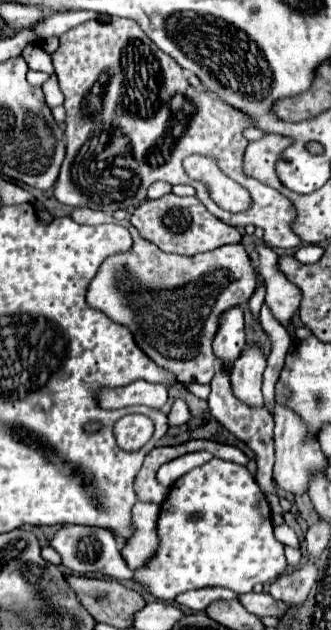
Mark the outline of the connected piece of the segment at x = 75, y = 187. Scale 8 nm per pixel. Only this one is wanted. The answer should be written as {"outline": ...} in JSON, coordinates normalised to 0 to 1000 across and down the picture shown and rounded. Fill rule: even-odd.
{"outline":[[[344,30],[332,37],[260,33],[181,59],[181,75],[157,87],[163,113],[193,148],[199,173],[199,249],[181,265],[181,278],[163,294],[163,313],[211,329],[266,329],[302,332],[314,338],[344,338],[356,332],[399,332],[441,319],[441,303],[471,287],[502,287],[514,294],[562,290],[592,300],[592,316],[653,341],[665,351],[701,360],[773,357],[798,363],[798,386],[816,392],[894,395],[912,389],[912,379],[888,370],[882,354],[894,348],[894,332],[876,316],[846,310],[834,300],[810,300],[798,290],[737,278],[737,237],[743,221],[731,208],[761,202],[761,189],[737,179],[689,170],[647,151],[622,144],[586,144],[544,103],[495,87],[411,40],[399,30]],[[568,246],[622,246],[653,252],[671,275],[725,290],[761,310],[761,332],[743,338],[683,338],[640,322],[622,306],[622,297],[598,287],[574,287],[550,268],[550,252]]]}

